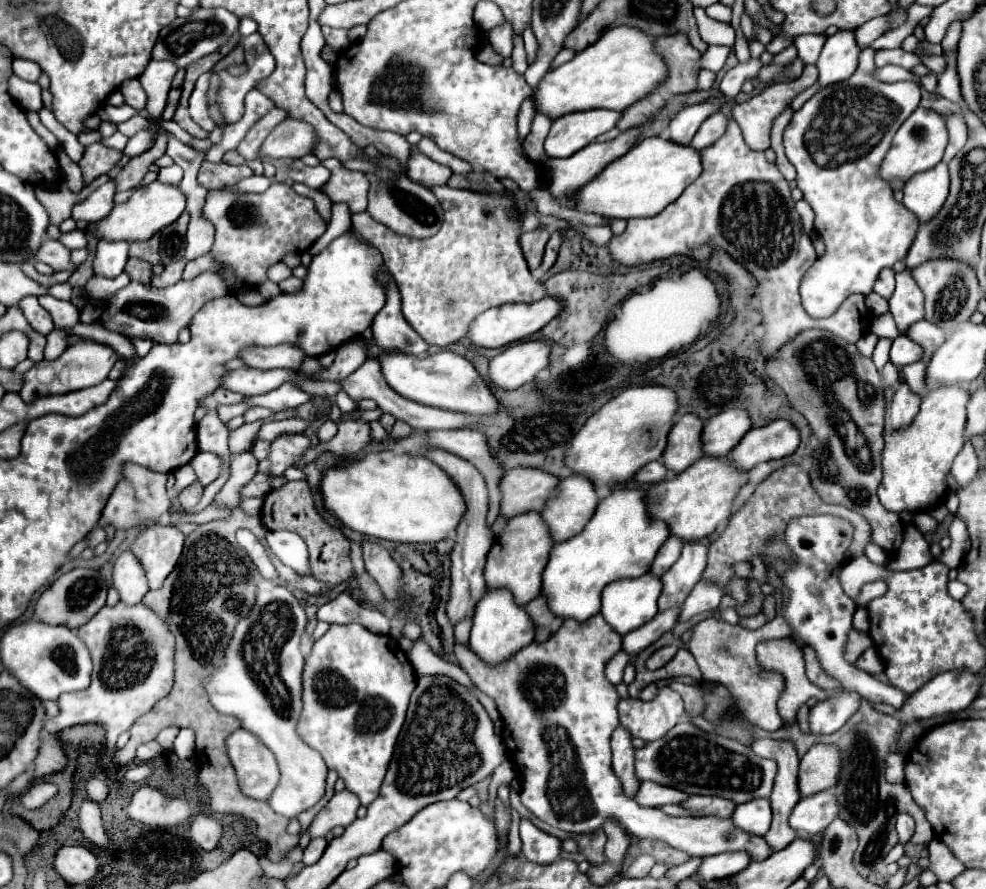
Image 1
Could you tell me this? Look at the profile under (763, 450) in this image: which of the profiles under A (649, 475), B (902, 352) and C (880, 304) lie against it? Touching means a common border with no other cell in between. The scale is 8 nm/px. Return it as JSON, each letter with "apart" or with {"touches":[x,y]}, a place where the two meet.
{"A":"apart","B":"apart","C":"apart"}

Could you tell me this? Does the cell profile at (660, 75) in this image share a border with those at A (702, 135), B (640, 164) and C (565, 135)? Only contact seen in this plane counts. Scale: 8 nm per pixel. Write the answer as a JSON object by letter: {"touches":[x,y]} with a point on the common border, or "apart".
{"A":"apart","B":"apart","C":{"touches":[587,110]}}

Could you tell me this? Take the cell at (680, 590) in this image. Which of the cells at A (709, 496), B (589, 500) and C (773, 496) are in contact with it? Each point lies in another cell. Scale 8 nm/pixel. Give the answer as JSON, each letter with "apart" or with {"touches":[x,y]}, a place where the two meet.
{"A":{"touches":[693,541]},"B":"apart","C":{"touches":[706,563]}}

